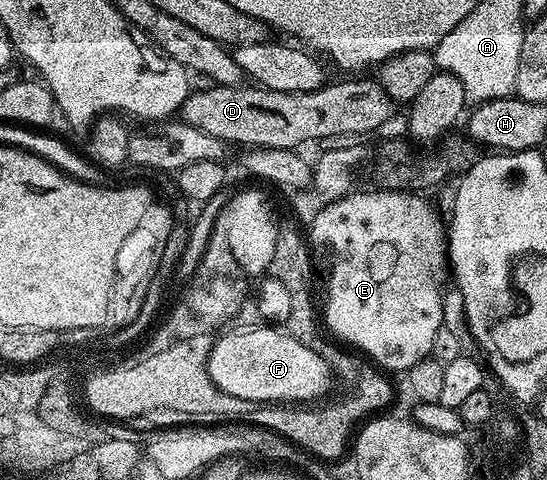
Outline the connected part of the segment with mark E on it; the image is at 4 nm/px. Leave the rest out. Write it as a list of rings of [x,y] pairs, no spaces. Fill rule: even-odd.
[[[354,191],[343,198],[337,198],[335,201],[329,202],[309,222],[312,237],[310,237],[310,240],[312,242],[315,240],[317,244],[323,245],[324,251],[327,252],[327,298],[323,301],[323,315],[321,311],[321,317],[323,321],[324,319],[327,320],[328,327],[340,337],[340,339],[338,338],[340,342],[348,341],[349,344],[356,345],[360,349],[356,350],[370,358],[378,368],[390,371],[392,374],[399,373],[399,375],[403,375],[406,374],[407,370],[413,368],[417,362],[431,356],[433,338],[437,336],[437,331],[443,328],[443,295],[445,292],[443,269],[445,273],[449,265],[447,235],[444,222],[443,225],[439,222],[438,211],[423,198],[426,196],[420,195],[418,192],[374,192],[360,193],[360,191]]]

